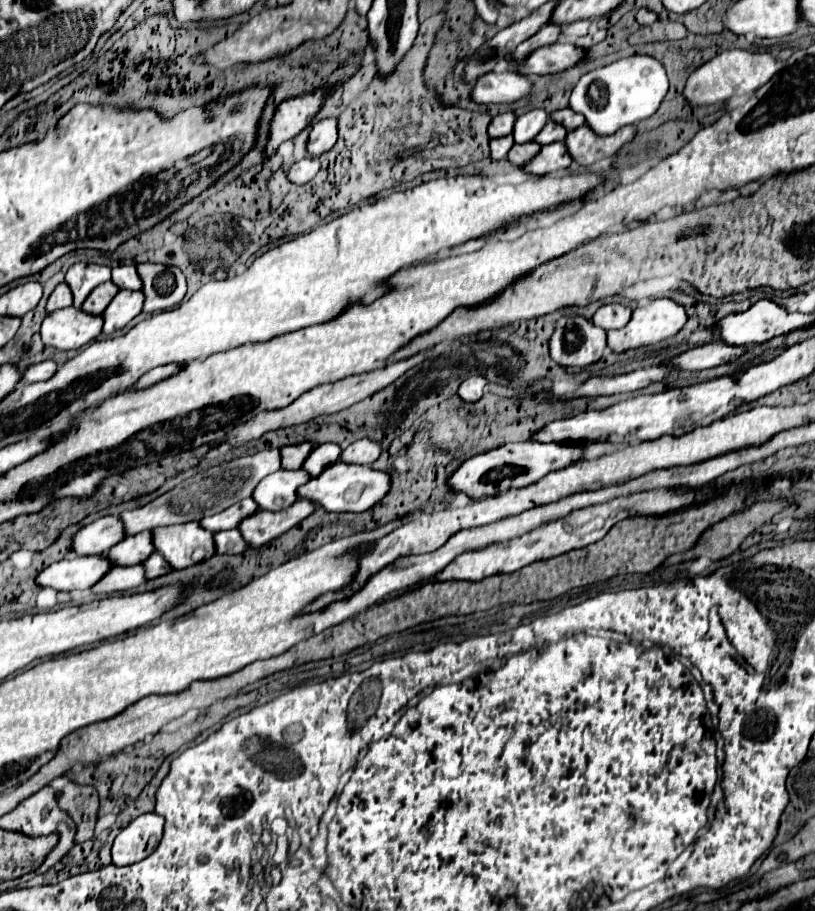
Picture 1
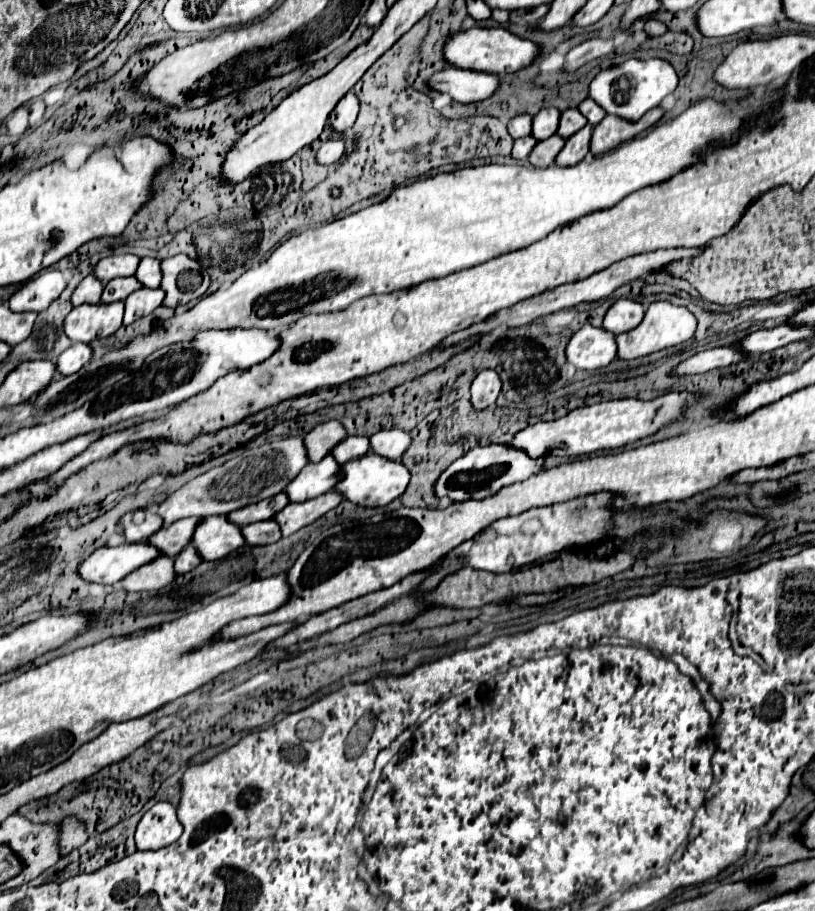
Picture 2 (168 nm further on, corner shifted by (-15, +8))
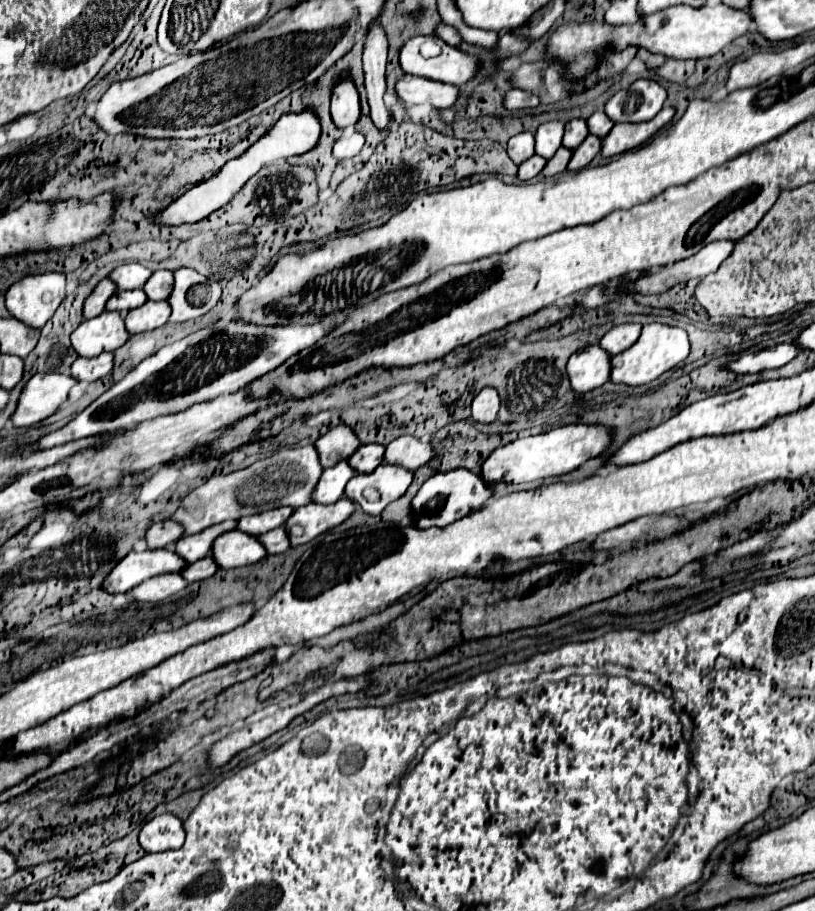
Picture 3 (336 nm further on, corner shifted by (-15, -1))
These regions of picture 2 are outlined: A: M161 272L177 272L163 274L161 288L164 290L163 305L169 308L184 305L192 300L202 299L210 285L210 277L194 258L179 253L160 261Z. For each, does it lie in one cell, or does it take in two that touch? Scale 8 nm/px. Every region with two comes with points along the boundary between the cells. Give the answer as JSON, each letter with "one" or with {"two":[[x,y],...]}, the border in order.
{"A":"one"}

